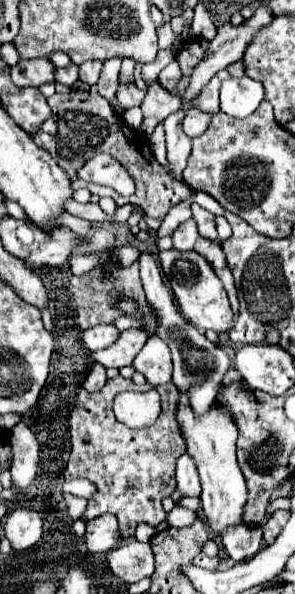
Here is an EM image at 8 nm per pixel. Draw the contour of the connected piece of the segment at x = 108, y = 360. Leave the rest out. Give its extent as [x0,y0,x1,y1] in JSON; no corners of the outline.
[92,328,148,368]

